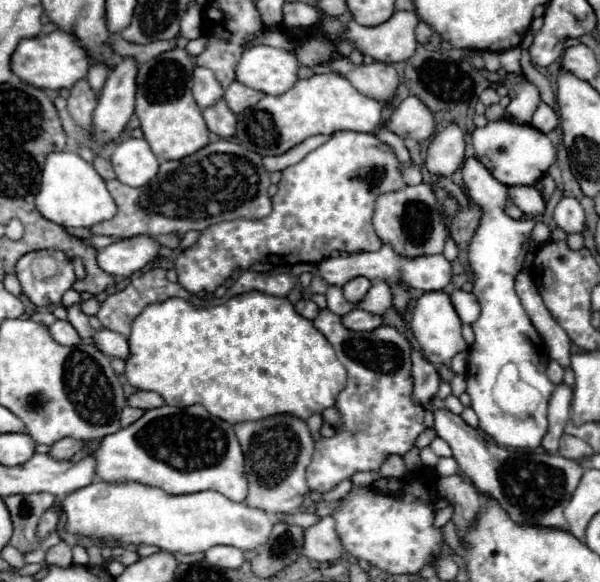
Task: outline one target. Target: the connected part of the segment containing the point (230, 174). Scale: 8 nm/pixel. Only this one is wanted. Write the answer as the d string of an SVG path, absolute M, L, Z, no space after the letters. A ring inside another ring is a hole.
M216 140L204 146L202 150L194 152L192 156L186 156L176 162L162 162L158 176L140 188L132 188L122 184L120 180L106 182L112 198L116 200L118 214L102 222L100 226L92 226L90 230L94 234L104 234L104 236L116 236L116 238L132 238L138 234L168 234L168 232L178 232L184 236L188 230L204 230L216 222L224 220L236 220L236 218L248 218L248 220L258 220L270 214L270 198L268 198L268 188L270 188L270 176L262 166L262 156L234 144L230 140Z

